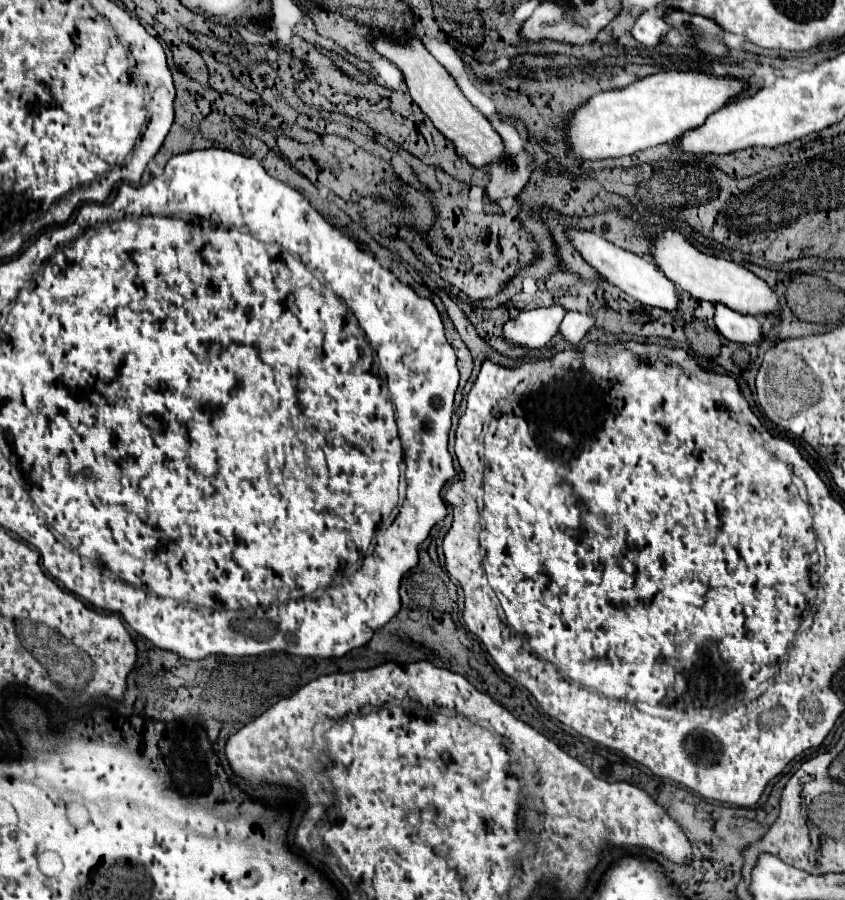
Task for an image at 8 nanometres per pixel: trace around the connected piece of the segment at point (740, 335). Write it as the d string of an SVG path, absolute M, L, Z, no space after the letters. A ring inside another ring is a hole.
M720 302L714 308L716 308L714 310L714 324L724 338L738 342L738 344L744 344L744 342L760 344L762 332L760 332L760 320L756 316L740 314Z

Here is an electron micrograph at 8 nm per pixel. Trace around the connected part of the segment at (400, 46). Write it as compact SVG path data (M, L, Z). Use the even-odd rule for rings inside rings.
M410 36L406 42L394 42L390 38L388 40L386 38L378 38L378 40L372 40L372 46L374 46L374 50L378 54L386 56L388 60L392 60L400 68L400 72L404 74L404 82L408 86L408 92L410 92L412 100L422 108L422 112L426 112L426 116L430 116L430 120L434 122L434 126L448 140L454 142L454 146L458 148L458 154L466 156L466 160L470 160L470 164L474 168L498 162L498 160L502 160L502 156L506 156L506 148L504 148L504 142L498 136L498 132L470 104L470 100L456 86L454 78L424 48L424 44L418 38Z

